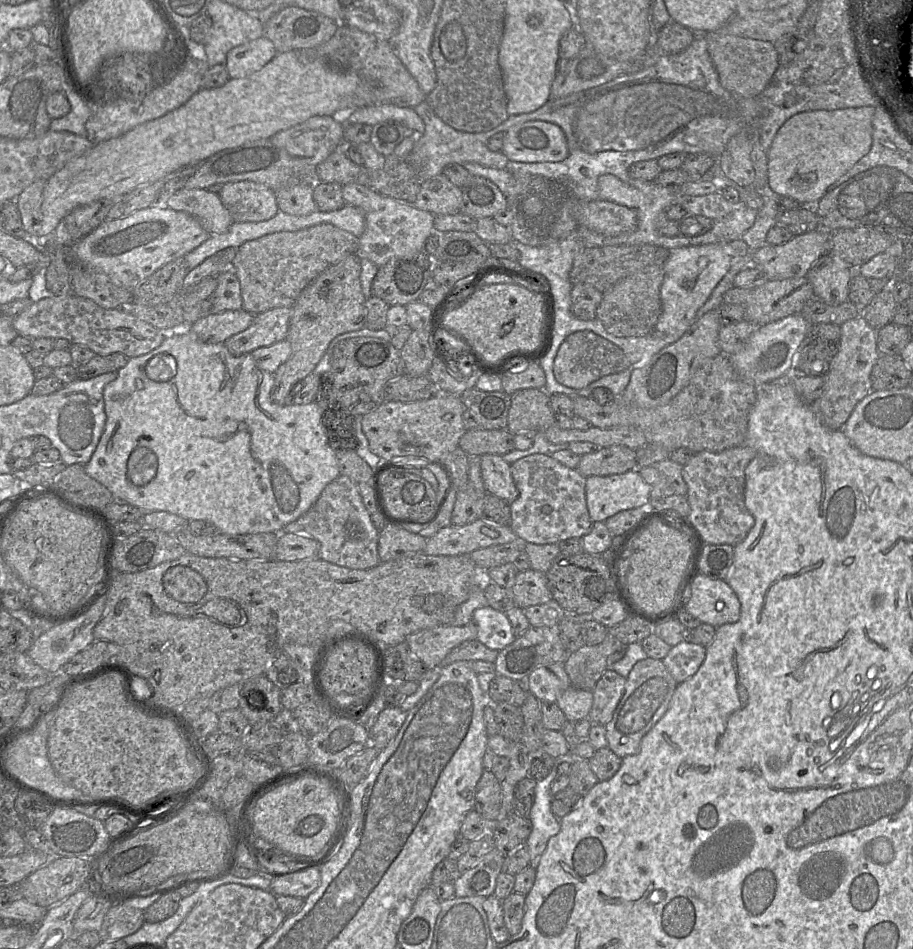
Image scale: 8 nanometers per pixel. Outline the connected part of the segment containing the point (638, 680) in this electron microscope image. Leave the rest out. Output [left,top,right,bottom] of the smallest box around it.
[605,657,678,759]

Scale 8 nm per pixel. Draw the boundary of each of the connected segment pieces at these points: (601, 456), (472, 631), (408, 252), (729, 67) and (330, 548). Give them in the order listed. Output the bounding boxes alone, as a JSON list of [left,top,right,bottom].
[[577,445,636,477],[405,621,477,669],[342,183,438,267],[696,32,779,98],[281,475,380,569]]

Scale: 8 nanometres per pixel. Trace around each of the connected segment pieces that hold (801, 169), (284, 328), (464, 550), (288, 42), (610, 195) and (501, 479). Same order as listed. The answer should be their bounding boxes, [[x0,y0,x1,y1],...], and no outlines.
[[767,106,875,206],[224,307,293,355],[426,518,518,555],[264,6,339,53],[598,174,645,209],[480,454,519,503]]

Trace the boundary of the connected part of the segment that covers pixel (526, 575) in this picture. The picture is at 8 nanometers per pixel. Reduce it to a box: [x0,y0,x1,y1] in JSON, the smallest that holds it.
[510,569,552,609]

